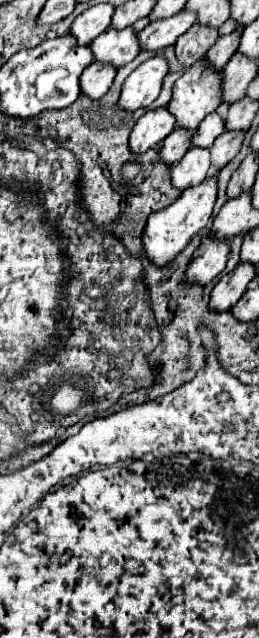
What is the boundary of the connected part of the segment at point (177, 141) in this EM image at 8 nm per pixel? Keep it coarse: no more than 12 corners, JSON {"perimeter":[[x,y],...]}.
{"perimeter":[[173,129],[159,157],[173,165],[191,147],[195,131]]}

